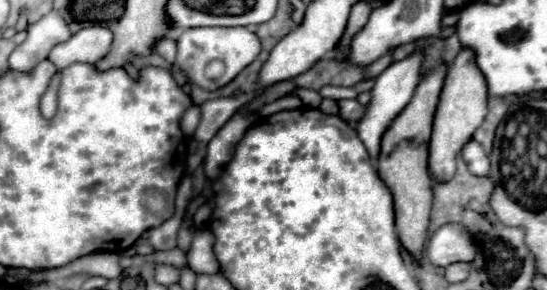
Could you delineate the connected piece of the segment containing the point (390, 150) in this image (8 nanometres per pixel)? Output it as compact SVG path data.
M439 65L431 75L423 77L415 89L411 103L395 117L381 141L381 155L377 159L379 177L393 193L395 203L395 229L405 251L421 261L423 245L427 239L429 213L433 205L433 177L429 173L429 139L433 117L439 103L439 93L445 79L445 65Z

